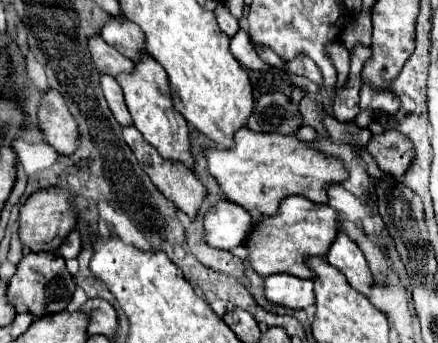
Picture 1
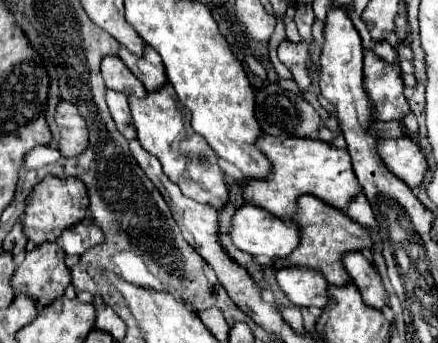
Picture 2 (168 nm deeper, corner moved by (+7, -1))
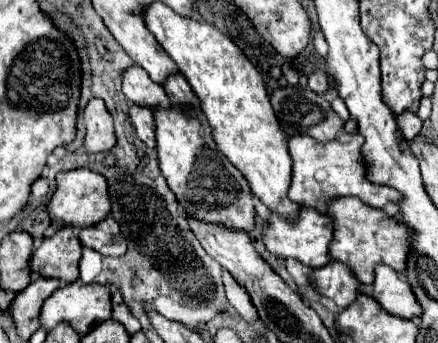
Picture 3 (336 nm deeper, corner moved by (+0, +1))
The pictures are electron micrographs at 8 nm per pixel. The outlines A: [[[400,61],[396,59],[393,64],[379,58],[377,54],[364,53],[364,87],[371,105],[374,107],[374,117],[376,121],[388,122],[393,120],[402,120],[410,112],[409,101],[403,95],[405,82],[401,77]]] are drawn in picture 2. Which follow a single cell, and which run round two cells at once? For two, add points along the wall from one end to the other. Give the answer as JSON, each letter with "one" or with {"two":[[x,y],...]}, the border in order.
{"A":"one"}

